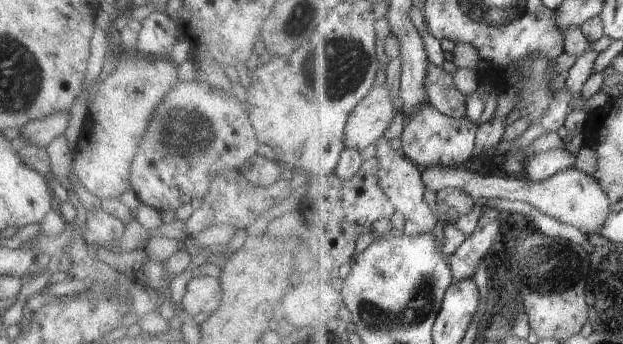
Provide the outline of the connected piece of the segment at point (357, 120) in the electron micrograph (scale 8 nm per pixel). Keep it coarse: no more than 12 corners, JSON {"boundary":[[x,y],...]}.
{"boundary":[[386,82],[373,87],[345,127],[361,151],[387,132],[399,111]]}

